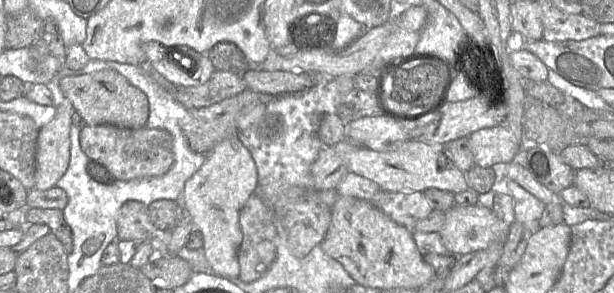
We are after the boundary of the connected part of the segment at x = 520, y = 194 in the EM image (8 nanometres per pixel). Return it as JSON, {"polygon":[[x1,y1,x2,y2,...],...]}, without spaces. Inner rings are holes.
{"polygon":[[510,179,507,180,505,188,499,190,504,190,513,197,515,220,522,223,523,226,532,234,538,231,540,228,539,221,545,208,545,204,518,183]]}

